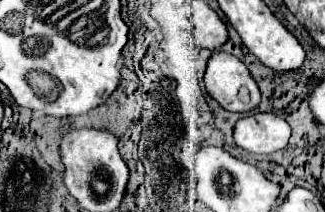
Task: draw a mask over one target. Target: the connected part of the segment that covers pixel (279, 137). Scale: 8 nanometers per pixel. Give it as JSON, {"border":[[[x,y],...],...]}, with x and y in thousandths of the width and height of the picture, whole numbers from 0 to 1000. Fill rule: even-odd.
{"border":[[[788,528],[751,547],[720,594],[726,689],[782,726],[837,726],[880,698],[892,594],[837,528]]]}

